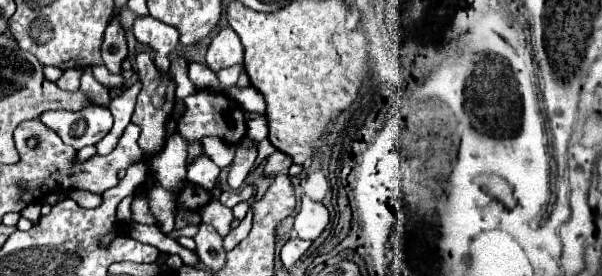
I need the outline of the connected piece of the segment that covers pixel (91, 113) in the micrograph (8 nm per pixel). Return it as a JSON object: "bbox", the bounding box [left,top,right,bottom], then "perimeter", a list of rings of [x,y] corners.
{"bbox":[40,106,112,150],"perimeter":[[[88,106],[78,112],[46,112],[40,120],[52,128],[64,144],[80,150],[100,142],[112,128],[112,114],[106,106]]]}

